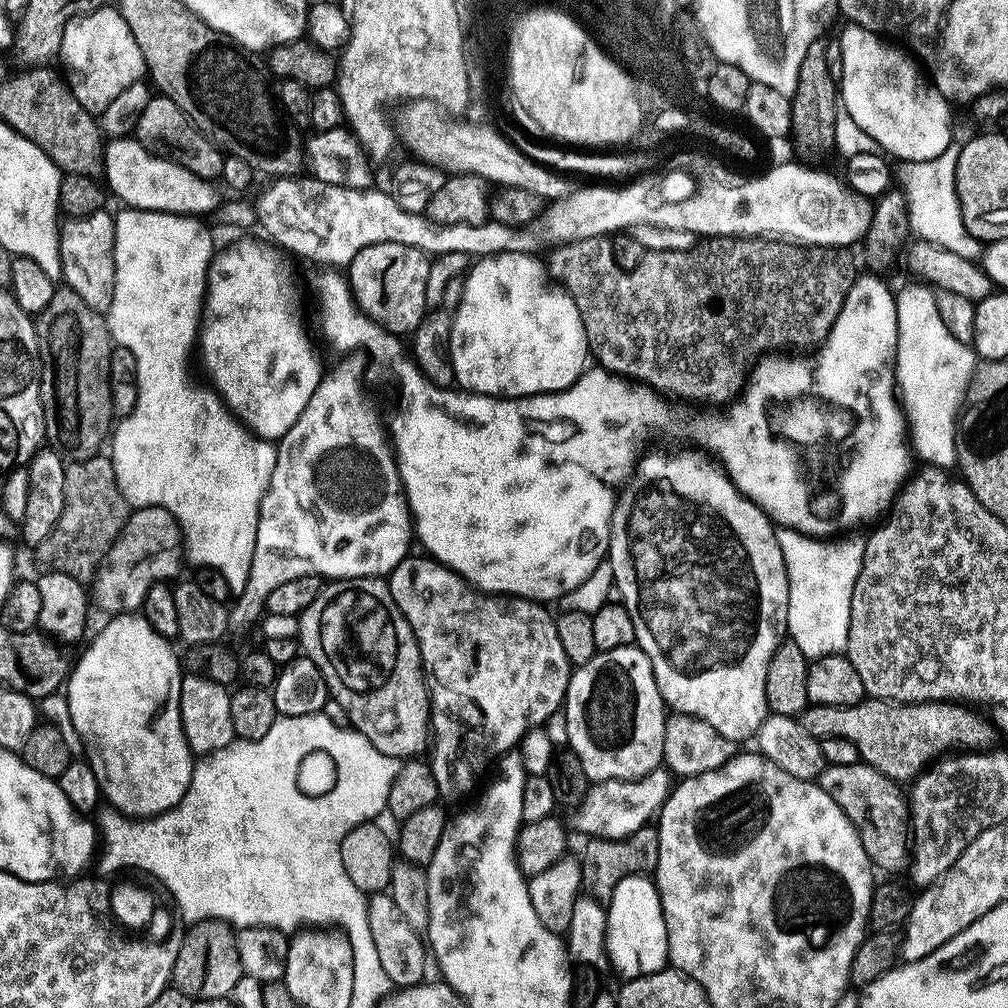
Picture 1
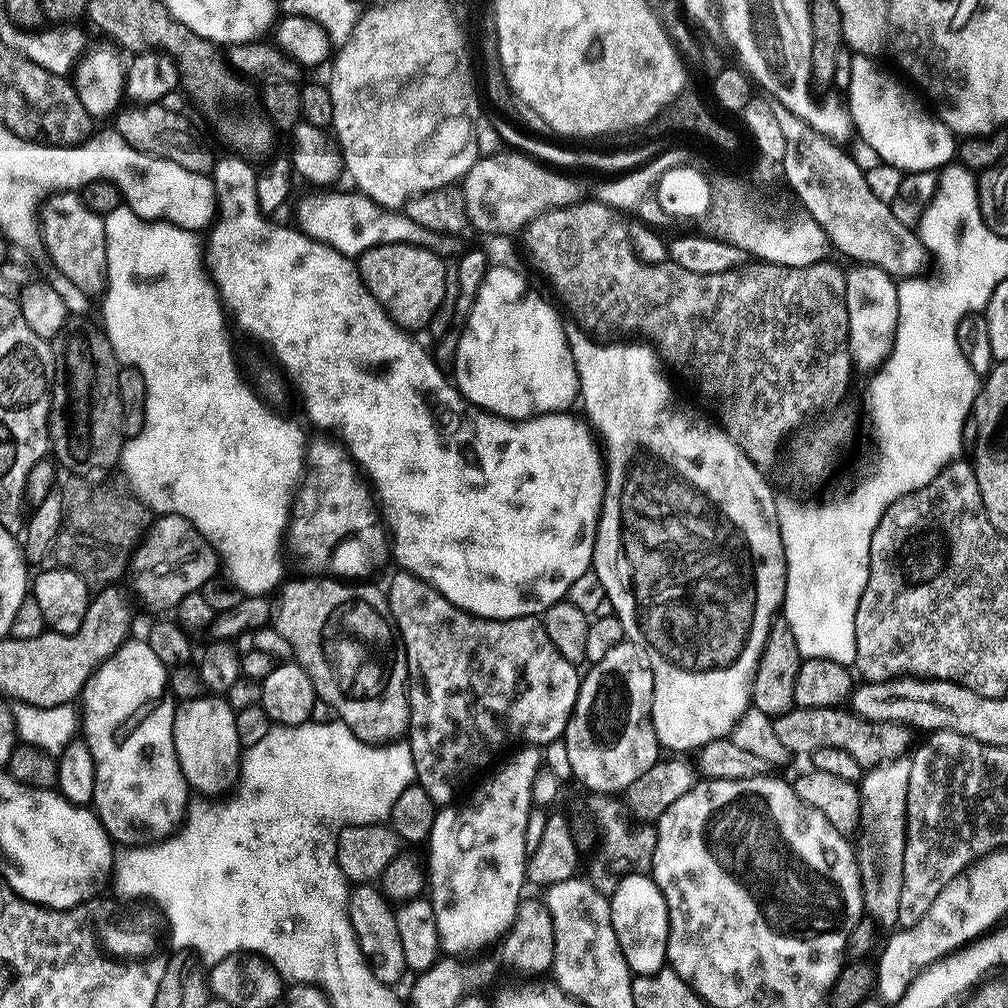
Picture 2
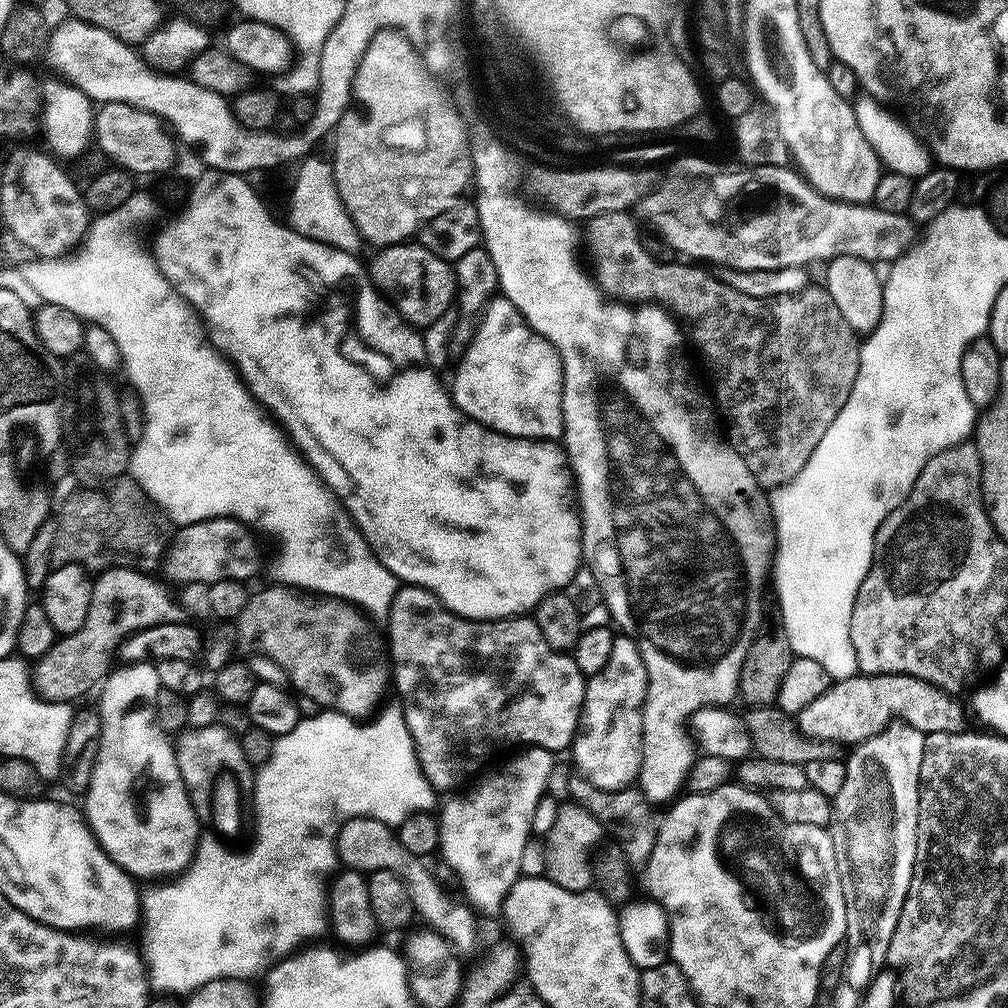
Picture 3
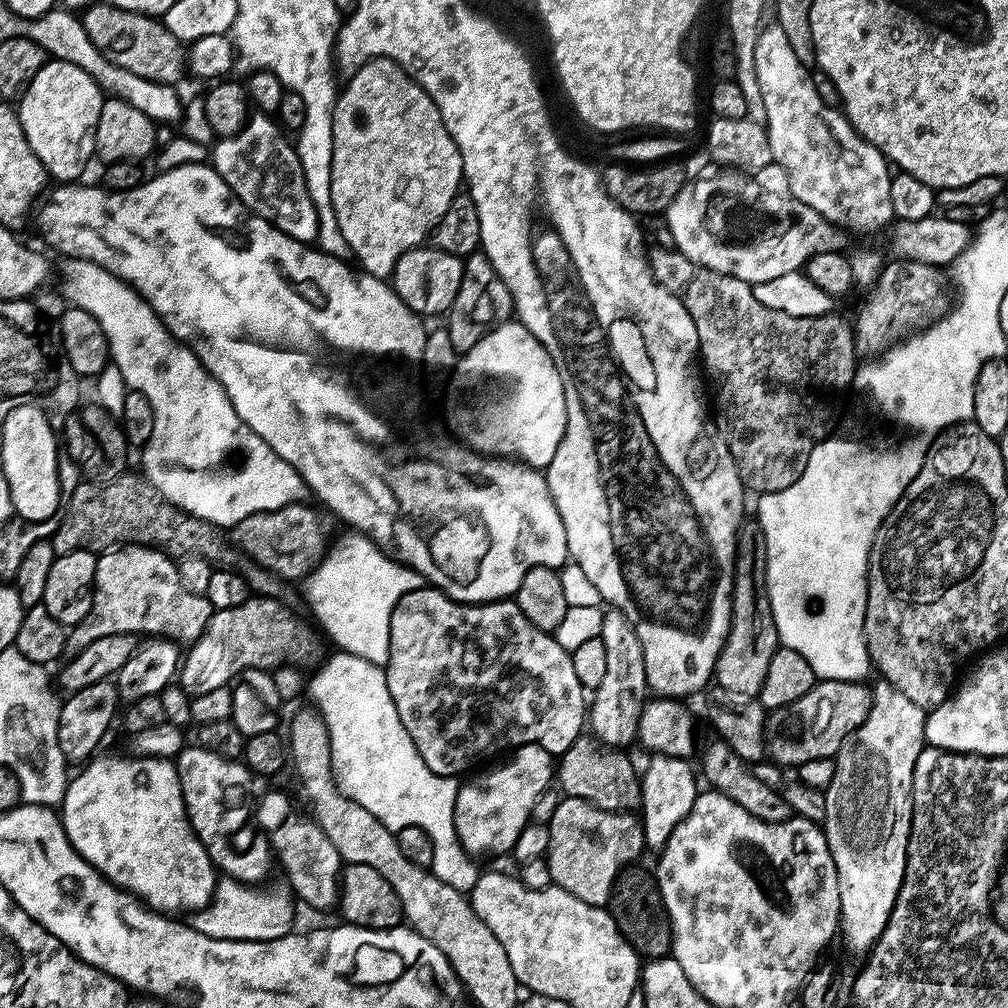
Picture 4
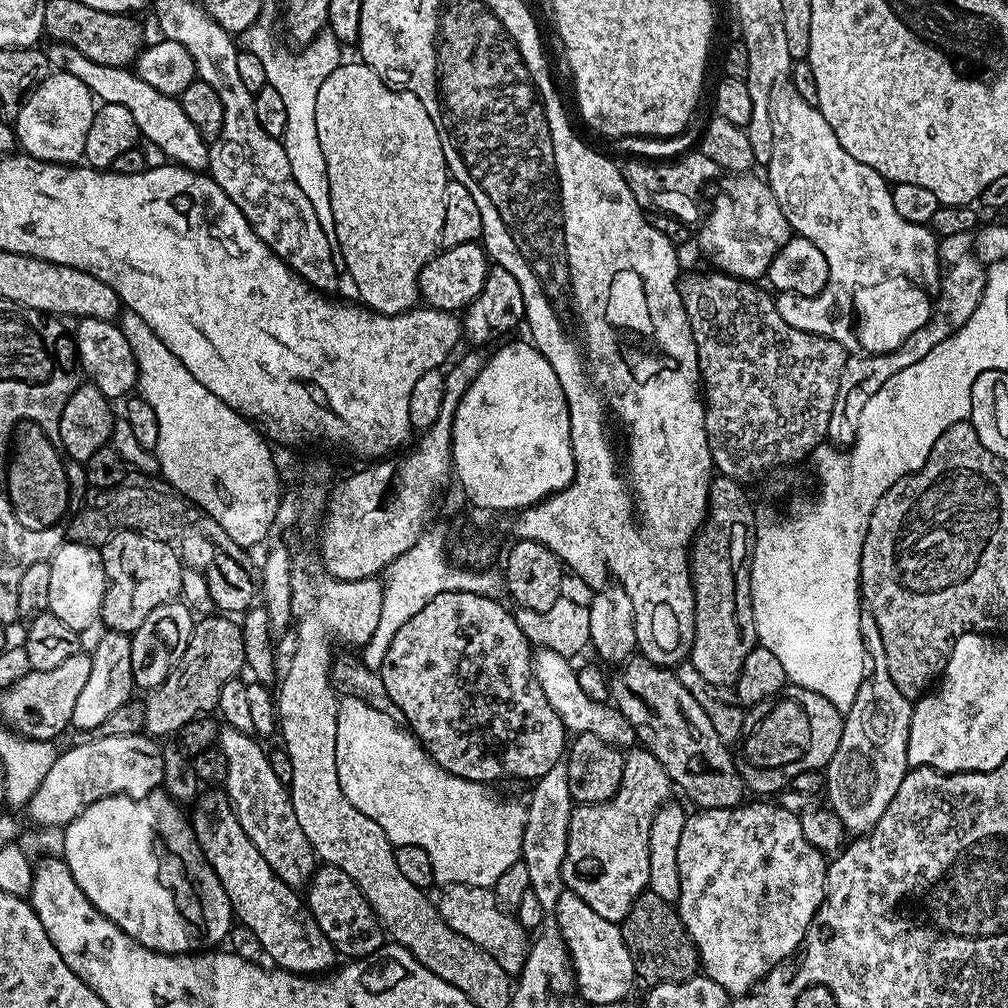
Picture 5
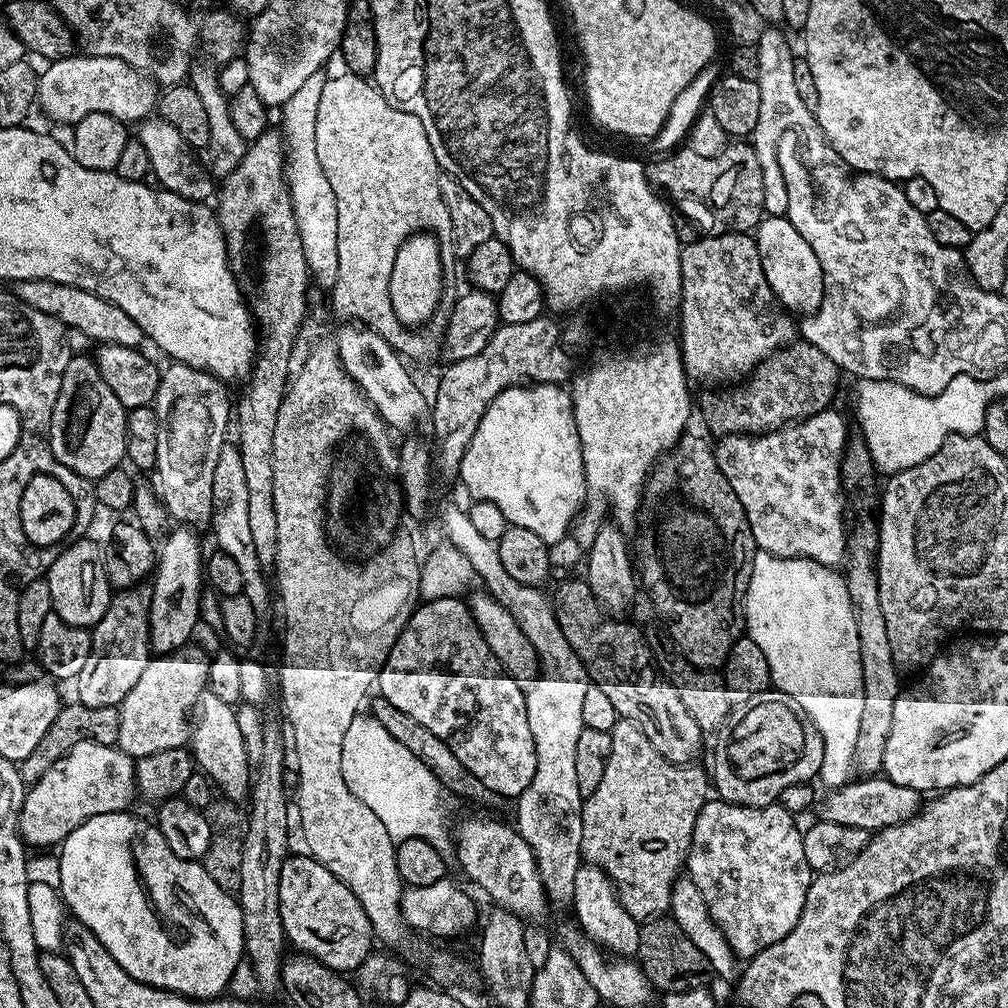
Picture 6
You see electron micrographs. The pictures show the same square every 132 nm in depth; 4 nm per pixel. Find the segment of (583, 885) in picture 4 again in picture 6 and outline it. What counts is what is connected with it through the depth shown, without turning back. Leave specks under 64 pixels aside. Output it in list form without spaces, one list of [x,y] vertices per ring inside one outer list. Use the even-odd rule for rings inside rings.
[[[617,719],[611,734],[612,745],[610,746],[610,758],[606,762],[606,774],[602,774],[602,782],[598,782],[598,790],[594,790],[594,794],[583,797],[580,806],[580,817],[582,818],[580,855],[587,863],[593,864],[595,868],[601,868],[612,879],[612,885],[616,888],[616,897],[622,902],[626,914],[630,914],[630,918],[643,922],[652,919],[653,916],[663,916],[668,912],[672,883],[675,882],[677,876],[681,875],[688,858],[688,847],[694,834],[694,822],[698,818],[702,806],[710,799],[710,776],[705,769],[703,772],[702,769],[696,768],[695,763],[675,764],[662,758],[662,754],[658,754],[658,750],[654,750],[654,746],[650,746],[650,738],[646,738],[646,734],[642,734],[642,730],[632,720]]]

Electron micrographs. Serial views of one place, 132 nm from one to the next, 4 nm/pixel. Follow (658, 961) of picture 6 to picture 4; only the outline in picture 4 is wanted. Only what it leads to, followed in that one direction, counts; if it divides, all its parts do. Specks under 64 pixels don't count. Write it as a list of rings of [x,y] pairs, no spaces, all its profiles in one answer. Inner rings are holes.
[[[629,866],[621,872],[612,888],[607,909],[612,914],[616,929],[624,935],[624,941],[641,957],[659,960],[667,957],[672,950],[672,927],[651,871],[643,872],[640,866]]]

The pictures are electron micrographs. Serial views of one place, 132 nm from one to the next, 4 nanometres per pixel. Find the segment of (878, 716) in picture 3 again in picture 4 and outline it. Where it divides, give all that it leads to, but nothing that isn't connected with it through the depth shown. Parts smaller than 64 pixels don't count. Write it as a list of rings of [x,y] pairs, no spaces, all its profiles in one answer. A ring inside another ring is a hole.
[[[820,680],[790,707],[767,713],[764,725],[767,759],[792,770],[811,759],[835,757],[844,739],[851,736],[858,726],[862,726],[871,705],[872,693],[867,683]]]

